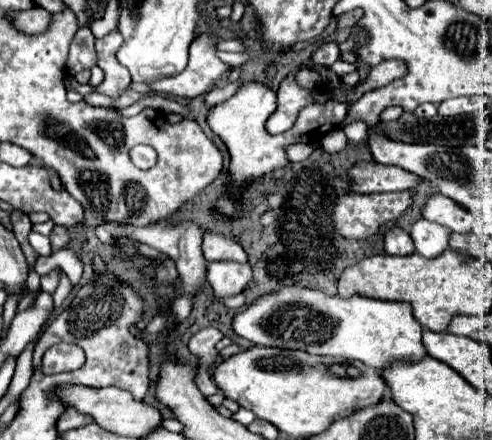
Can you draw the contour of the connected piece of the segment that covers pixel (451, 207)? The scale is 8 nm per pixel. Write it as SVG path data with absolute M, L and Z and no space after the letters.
M441 194L429 196L421 208L421 214L425 220L447 226L453 232L471 232L471 214L451 198L445 198Z

